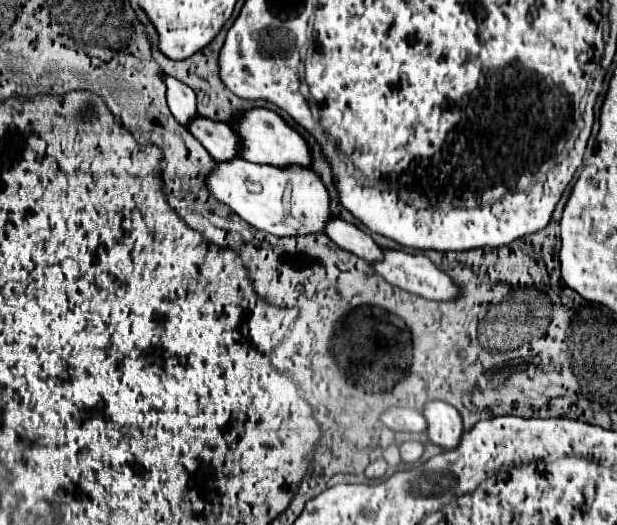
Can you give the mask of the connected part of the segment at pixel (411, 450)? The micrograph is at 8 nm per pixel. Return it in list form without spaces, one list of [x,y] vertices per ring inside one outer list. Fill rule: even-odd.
[[[416,439],[400,443],[400,455],[402,455],[402,461],[404,463],[416,463],[422,457],[422,451],[424,451],[424,447]]]

